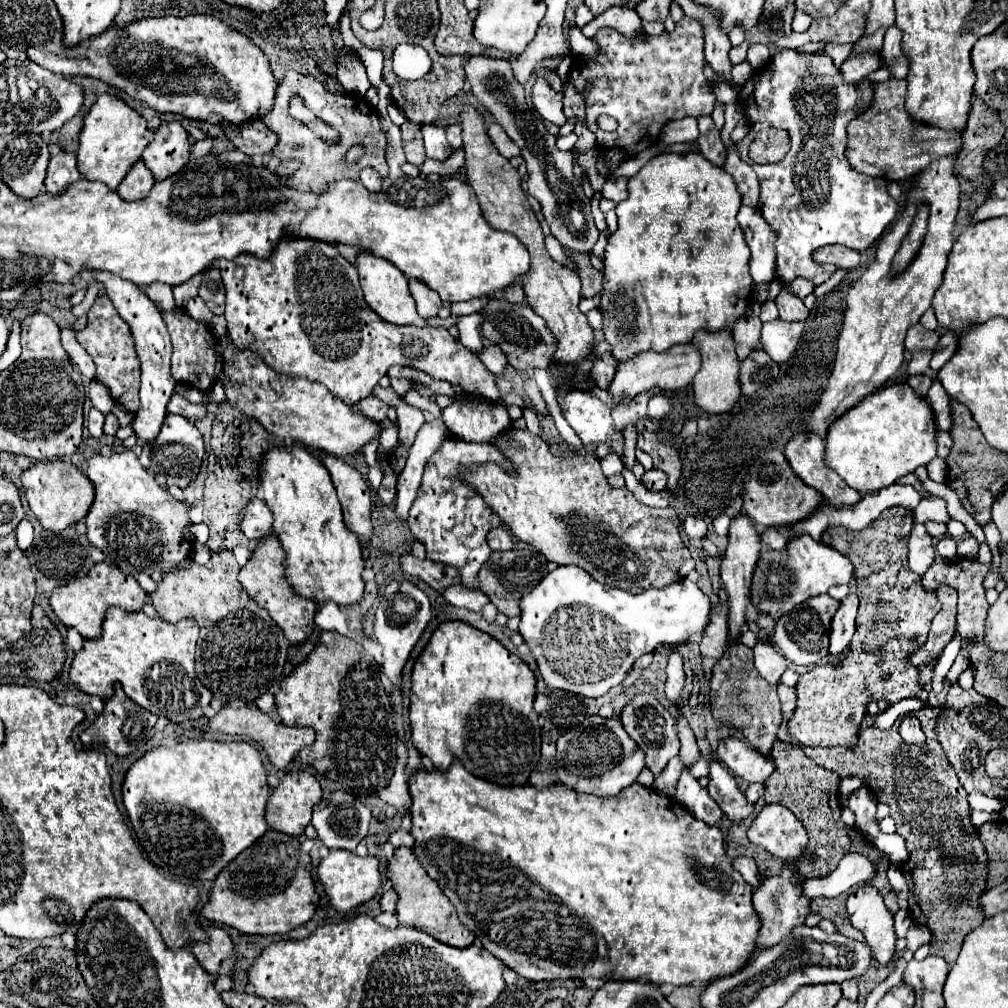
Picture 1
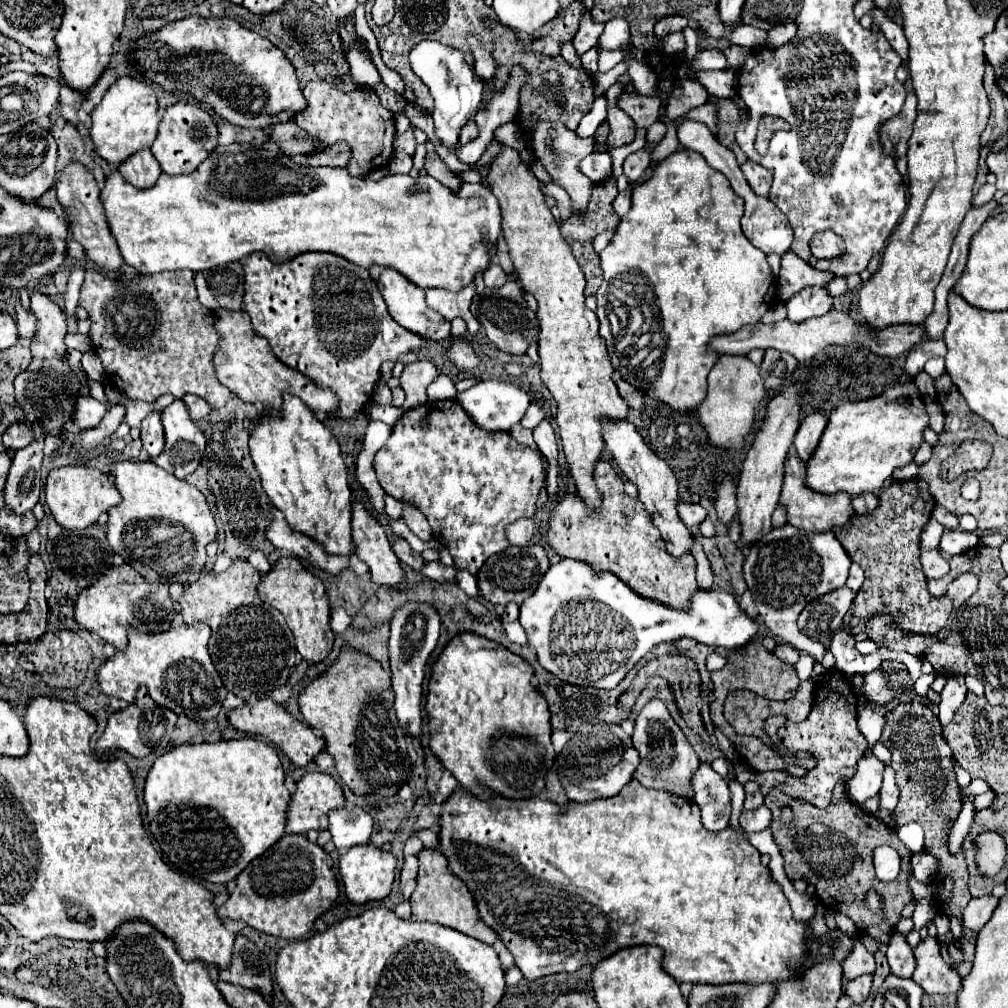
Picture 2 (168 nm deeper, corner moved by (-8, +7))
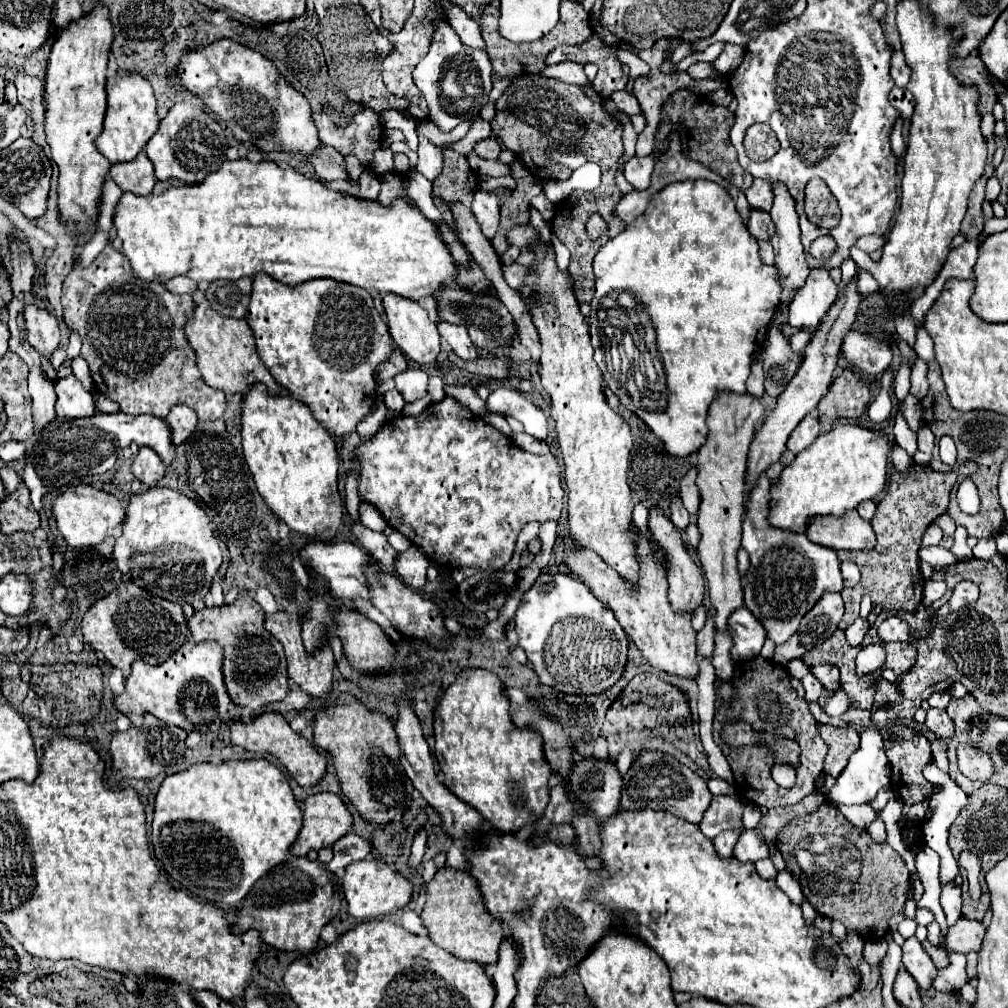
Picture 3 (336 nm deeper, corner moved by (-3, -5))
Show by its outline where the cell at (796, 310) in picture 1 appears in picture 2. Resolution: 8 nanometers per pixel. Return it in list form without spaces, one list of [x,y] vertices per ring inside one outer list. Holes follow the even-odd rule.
[[[786,252],[782,256],[782,268],[778,274],[778,296],[782,300],[792,298],[806,286],[822,286],[824,282],[830,282],[834,276],[830,272],[814,270],[808,262],[798,258],[792,252]]]

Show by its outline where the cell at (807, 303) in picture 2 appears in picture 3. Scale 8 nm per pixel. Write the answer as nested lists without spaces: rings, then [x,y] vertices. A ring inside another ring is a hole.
[[[813,268],[789,306],[789,324],[815,328],[839,294],[827,268]]]

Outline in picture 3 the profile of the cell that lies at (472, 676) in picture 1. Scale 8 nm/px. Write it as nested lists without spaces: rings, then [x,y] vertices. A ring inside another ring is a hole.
[[[463,670],[455,684],[441,696],[435,708],[435,756],[445,776],[445,786],[463,802],[473,806],[495,830],[519,832],[543,816],[549,802],[549,764],[543,754],[543,740],[531,728],[517,728],[511,720],[509,700],[501,694],[501,680],[489,670]]]

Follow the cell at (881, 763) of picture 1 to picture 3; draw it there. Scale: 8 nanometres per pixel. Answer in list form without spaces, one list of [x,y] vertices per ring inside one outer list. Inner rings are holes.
[[[903,724],[891,726],[891,728],[881,730],[881,732],[883,732],[883,738],[885,738],[885,754],[887,754],[889,762],[891,762],[891,784],[893,784],[893,788],[897,788],[901,800],[905,804],[915,804],[915,802],[921,802],[923,798],[931,796],[935,786],[929,784],[921,774],[923,766],[927,766],[933,760],[929,740],[921,732],[911,730],[907,726],[903,726]],[[919,750],[927,750],[927,758],[923,758],[923,754],[919,754]]]

